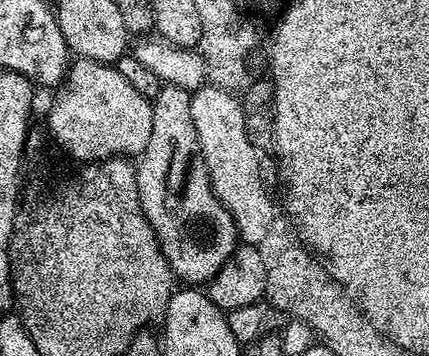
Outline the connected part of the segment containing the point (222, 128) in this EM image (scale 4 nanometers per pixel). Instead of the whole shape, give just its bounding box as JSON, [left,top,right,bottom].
[190,86,274,244]

